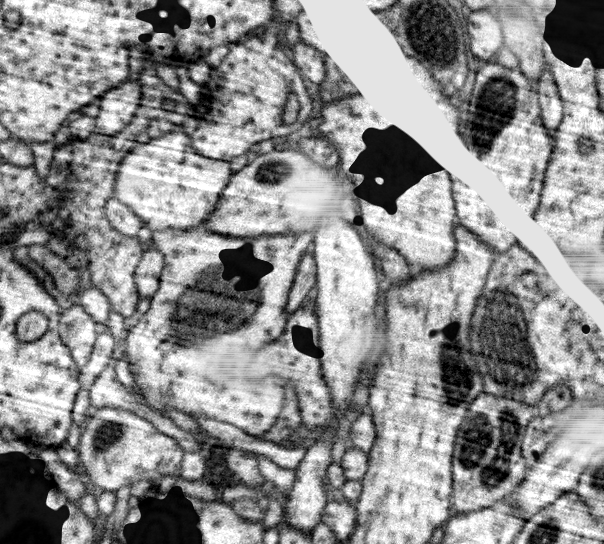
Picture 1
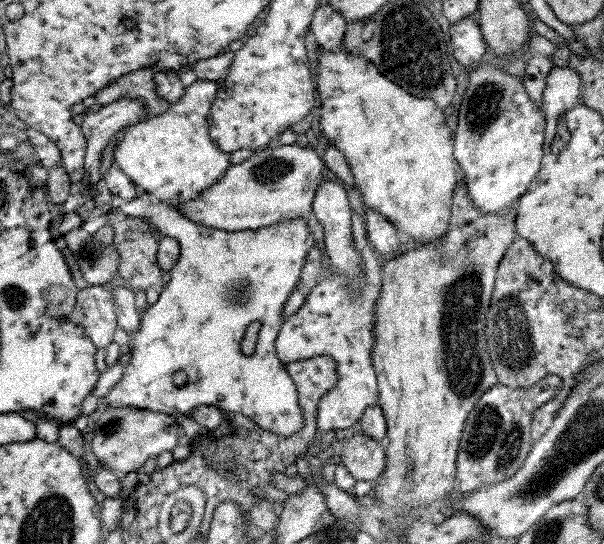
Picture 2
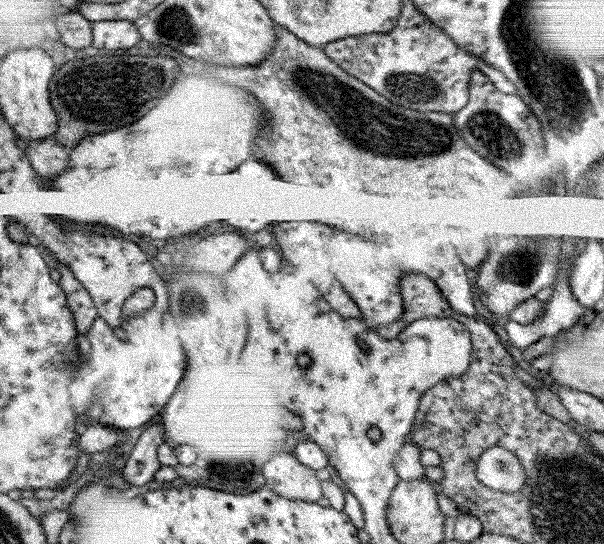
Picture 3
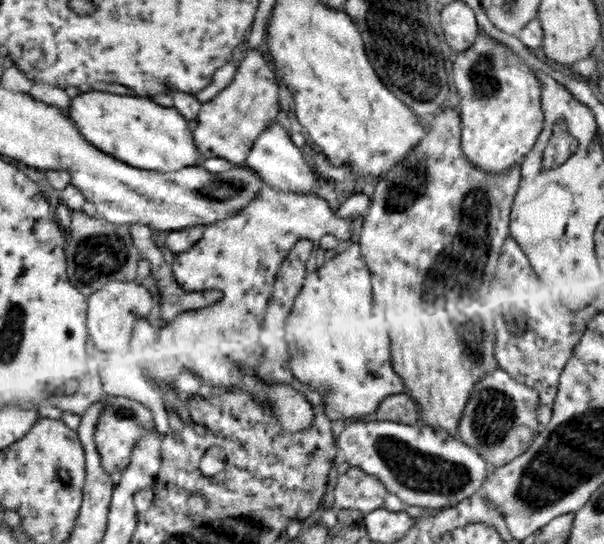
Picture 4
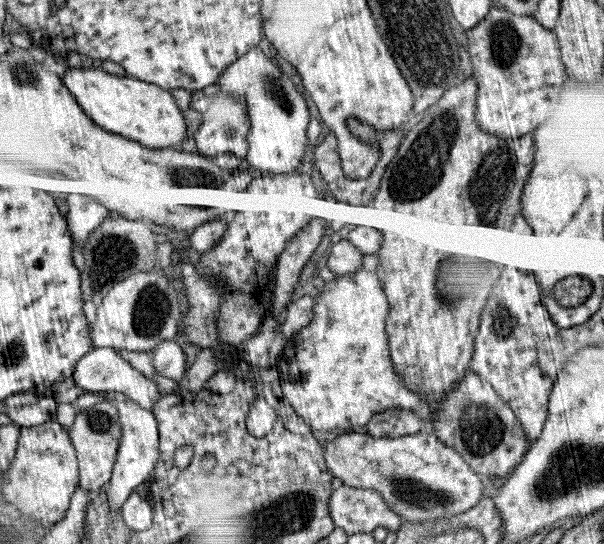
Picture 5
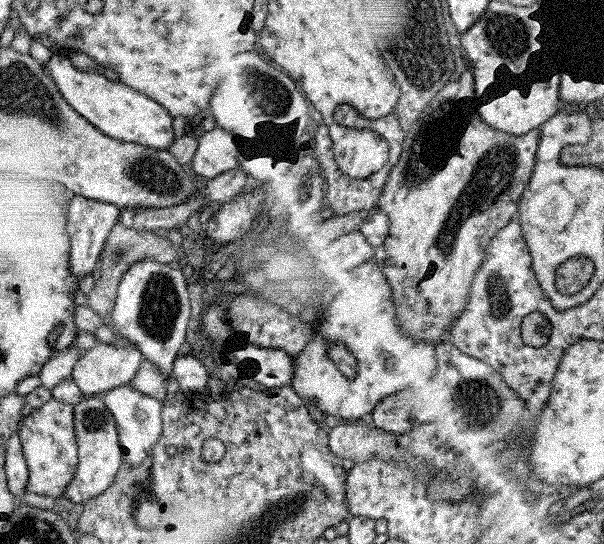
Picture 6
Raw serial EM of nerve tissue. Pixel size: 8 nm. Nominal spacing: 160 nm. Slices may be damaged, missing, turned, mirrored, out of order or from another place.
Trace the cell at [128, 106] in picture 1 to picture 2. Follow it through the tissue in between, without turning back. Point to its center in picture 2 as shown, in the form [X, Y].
[98, 128]

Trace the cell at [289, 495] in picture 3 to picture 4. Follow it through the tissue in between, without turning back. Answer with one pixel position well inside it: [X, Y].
[111, 311]

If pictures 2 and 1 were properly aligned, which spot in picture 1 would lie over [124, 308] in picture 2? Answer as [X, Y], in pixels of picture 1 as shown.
[110, 322]

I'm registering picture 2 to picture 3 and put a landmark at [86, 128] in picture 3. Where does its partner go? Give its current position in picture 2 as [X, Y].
[370, 34]

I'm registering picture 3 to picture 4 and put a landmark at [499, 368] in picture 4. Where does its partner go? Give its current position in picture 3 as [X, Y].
[443, 116]

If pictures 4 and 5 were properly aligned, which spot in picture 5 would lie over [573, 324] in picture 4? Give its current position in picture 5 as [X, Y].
[563, 337]

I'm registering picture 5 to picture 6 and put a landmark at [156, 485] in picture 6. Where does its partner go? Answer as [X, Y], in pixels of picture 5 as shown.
[151, 488]

